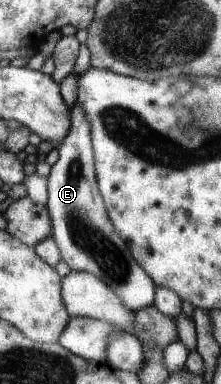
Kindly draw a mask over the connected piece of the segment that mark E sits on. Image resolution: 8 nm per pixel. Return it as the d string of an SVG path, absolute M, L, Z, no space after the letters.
M77 100L70 106L70 112L71 132L57 149L57 161L47 175L45 208L50 216L50 235L59 249L60 258L71 271L91 273L107 284L131 312L135 312L154 302L155 284L114 228L102 193L98 191L88 114Z

